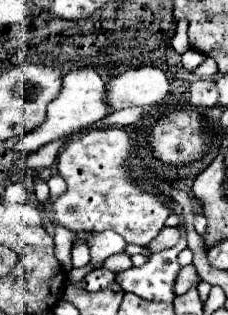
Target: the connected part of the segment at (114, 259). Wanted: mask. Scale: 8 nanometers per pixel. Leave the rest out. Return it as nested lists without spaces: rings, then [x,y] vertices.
[[[114,254],[114,256],[110,256],[108,260],[105,260],[102,264],[104,268],[110,268],[114,274],[118,274],[118,272],[122,272],[122,270],[128,270],[128,268],[132,268],[132,260],[130,260],[130,256],[128,254]]]

